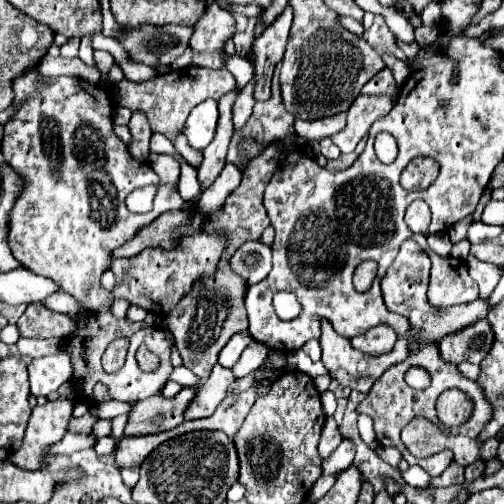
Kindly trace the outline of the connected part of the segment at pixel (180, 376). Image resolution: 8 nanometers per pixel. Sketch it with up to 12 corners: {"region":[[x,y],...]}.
{"region":[[183,365],[174,368],[169,380],[182,386],[196,384],[196,376]]}

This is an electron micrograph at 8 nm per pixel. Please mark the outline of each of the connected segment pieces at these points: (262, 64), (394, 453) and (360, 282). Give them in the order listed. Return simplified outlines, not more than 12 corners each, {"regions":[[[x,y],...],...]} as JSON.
{"regions":[[[288,6],[252,46],[254,100],[270,98],[270,80],[284,56],[292,24]],[[378,446],[378,456],[384,456],[392,468],[398,468],[402,452],[396,448]],[[362,262],[354,272],[354,288],[370,290],[378,264]]]}

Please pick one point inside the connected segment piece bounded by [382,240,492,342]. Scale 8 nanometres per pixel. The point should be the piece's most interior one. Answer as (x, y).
(405, 287)

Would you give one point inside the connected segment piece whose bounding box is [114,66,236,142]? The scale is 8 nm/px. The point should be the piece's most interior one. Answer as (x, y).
(169, 98)

